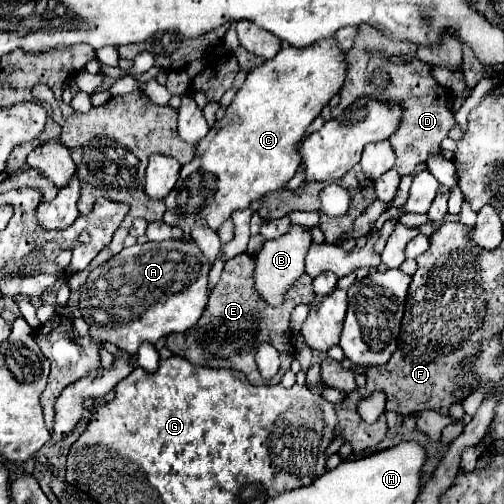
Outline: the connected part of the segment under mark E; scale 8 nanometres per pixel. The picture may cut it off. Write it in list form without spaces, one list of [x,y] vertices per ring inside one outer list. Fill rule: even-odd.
[[[238,254],[236,258],[228,260],[222,272],[222,280],[218,286],[210,292],[210,306],[204,308],[200,320],[186,332],[174,332],[166,336],[166,348],[190,360],[192,364],[198,366],[210,366],[210,368],[234,368],[242,370],[250,384],[254,386],[274,386],[280,382],[282,374],[290,368],[294,360],[294,346],[290,340],[290,312],[298,304],[310,304],[316,296],[312,292],[312,278],[302,274],[294,288],[290,288],[290,296],[286,298],[286,304],[280,308],[270,308],[256,292],[254,292],[254,282],[252,282],[252,268],[254,268],[254,258],[248,254]],[[262,342],[272,342],[274,348],[282,354],[282,368],[272,380],[264,380],[258,372],[258,366],[254,362],[256,346]]]

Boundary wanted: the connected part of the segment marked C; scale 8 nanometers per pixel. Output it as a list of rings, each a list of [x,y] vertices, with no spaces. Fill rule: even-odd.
[[[334,38],[318,40],[306,48],[284,46],[274,58],[266,60],[262,66],[248,72],[242,88],[236,92],[232,104],[228,106],[224,118],[210,128],[210,132],[198,142],[192,162],[182,166],[178,184],[164,198],[166,212],[162,222],[180,224],[182,236],[178,242],[192,240],[192,228],[198,220],[206,220],[206,224],[218,232],[224,220],[232,218],[232,212],[248,208],[254,200],[260,200],[268,192],[280,190],[288,184],[288,180],[298,170],[298,154],[294,152],[294,144],[306,136],[312,120],[322,112],[322,106],[330,102],[330,98],[340,90],[346,78],[346,60],[340,54],[340,46]]]

